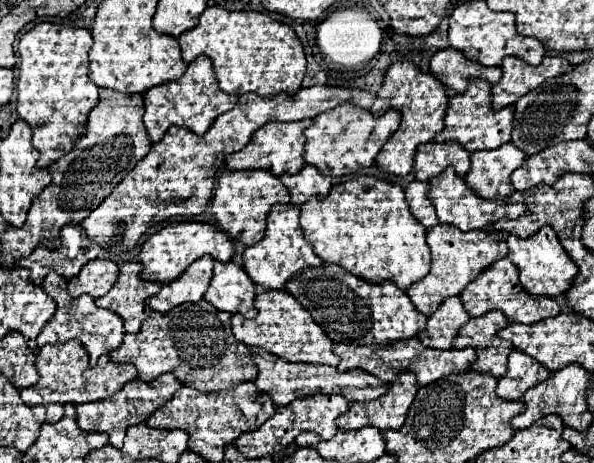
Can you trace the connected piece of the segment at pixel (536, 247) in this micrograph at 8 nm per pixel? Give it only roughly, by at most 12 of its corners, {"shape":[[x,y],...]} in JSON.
{"shape":[[549,225],[509,255],[527,293],[555,297],[577,275]]}

